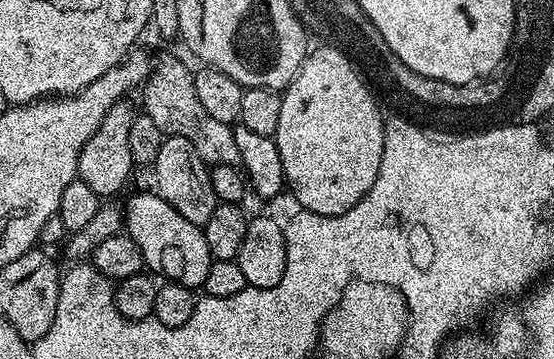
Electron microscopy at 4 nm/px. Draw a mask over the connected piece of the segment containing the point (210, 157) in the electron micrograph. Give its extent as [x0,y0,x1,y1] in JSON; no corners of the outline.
[140,55,240,165]

